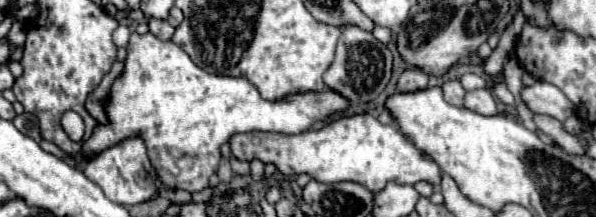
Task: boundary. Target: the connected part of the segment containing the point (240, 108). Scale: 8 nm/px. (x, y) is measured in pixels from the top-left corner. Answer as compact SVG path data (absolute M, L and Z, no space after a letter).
M149 32L145 36L131 34L123 74L115 78L103 106L107 124L97 124L91 138L83 142L79 154L85 160L95 158L125 138L137 136L145 142L157 178L167 188L201 192L207 188L209 176L219 168L221 146L235 132L265 130L299 134L309 130L313 122L345 110L349 100L329 88L323 92L293 94L277 102L263 100L249 80L207 74L193 64L183 48L171 40L163 42Z

